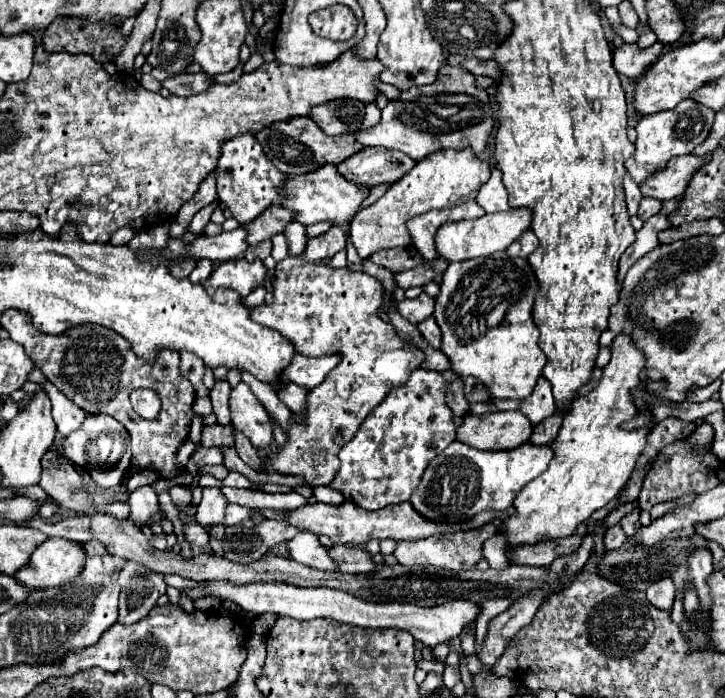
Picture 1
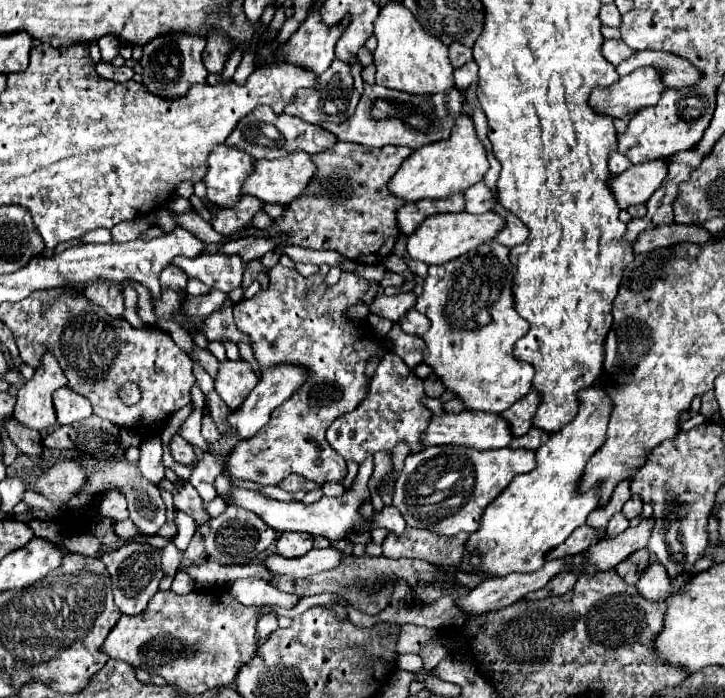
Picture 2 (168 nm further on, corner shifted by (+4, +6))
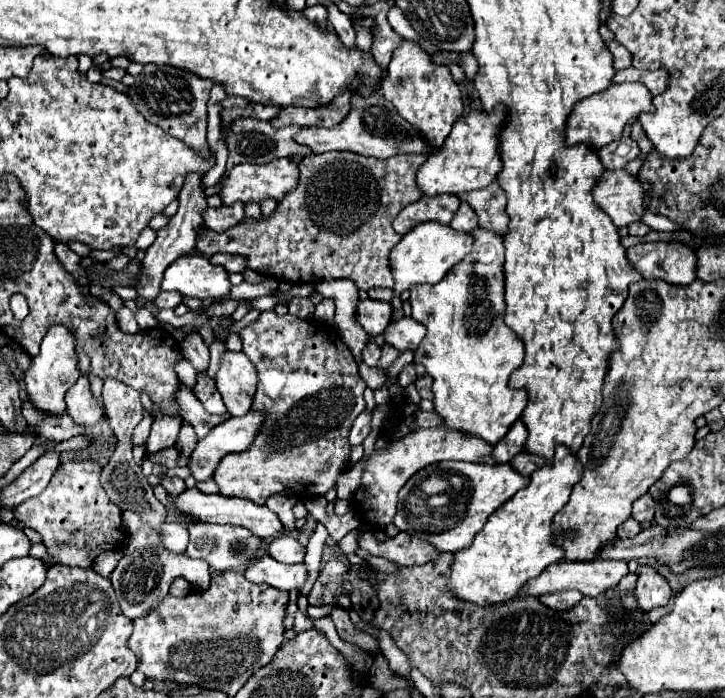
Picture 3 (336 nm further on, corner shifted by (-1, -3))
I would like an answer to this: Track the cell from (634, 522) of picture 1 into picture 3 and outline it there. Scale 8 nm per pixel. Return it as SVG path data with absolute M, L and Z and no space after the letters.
M649 493L639 497L633 503L633 519L637 519L639 523L653 521L653 513L655 513L655 503L653 503L653 497Z

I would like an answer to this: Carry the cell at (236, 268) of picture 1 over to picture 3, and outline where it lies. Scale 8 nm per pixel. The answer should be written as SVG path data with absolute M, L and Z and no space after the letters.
M183 255L167 267L161 291L177 291L203 301L229 295L231 283L221 265L211 265L203 255Z

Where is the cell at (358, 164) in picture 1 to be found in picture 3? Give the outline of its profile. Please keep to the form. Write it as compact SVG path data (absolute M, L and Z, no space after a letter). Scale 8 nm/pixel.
M329 151L323 155L307 155L299 163L301 179L297 189L283 197L277 203L273 215L259 215L257 219L245 217L241 225L227 229L225 233L213 233L211 229L203 229L197 237L197 251L205 255L213 253L229 253L241 255L245 259L247 269L253 269L261 275L275 277L279 281L289 283L315 283L323 279L351 279L357 289L371 287L387 287L393 289L393 277L389 269L389 251L401 241L401 235L391 227L397 213L417 199L423 197L417 187L417 171L419 165L427 161L427 153L419 155L397 155L385 161L375 157L363 157L351 151Z

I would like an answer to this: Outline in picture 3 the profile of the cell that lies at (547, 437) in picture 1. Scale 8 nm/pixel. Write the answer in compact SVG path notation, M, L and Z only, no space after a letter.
M519 453L511 459L511 467L521 473L523 477L529 477L533 471L537 471L539 467L545 465L545 459L541 459L539 455L529 455L529 453Z

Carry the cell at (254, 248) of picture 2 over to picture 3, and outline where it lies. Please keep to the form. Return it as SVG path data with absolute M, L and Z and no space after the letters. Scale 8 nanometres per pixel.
M239 255L227 257L227 261L223 265L225 265L225 269L229 269L229 273L243 273L245 271L245 259L241 259Z

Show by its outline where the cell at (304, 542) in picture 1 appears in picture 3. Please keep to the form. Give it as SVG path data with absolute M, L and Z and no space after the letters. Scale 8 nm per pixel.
M283 533L269 543L267 553L281 563L303 563L305 547L293 535Z

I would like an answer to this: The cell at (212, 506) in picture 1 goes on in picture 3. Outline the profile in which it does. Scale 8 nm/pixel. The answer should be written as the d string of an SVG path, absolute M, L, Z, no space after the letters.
M249 411L245 417L231 417L217 425L205 439L199 439L195 451L191 451L189 469L193 477L197 481L207 481L213 477L213 469L217 469L221 457L249 449L259 433L261 421L261 413Z

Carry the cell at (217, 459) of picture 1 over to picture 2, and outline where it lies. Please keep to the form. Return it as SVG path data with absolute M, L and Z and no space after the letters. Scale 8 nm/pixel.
M176 434L176 436L172 438L172 442L170 442L170 452L172 452L174 460L180 462L180 464L186 464L186 466L194 464L194 446L192 446L190 442L186 442L180 434Z

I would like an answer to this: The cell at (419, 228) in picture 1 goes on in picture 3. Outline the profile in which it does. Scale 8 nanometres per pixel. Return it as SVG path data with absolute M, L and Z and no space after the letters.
M437 195L437 197L421 197L421 201L415 201L413 205L407 205L393 221L393 229L401 235L409 233L415 225L423 221L439 221L449 223L455 211L459 209L459 199L455 195Z

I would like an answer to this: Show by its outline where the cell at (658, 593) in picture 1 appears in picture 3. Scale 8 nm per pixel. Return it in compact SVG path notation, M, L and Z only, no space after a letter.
M643 565L639 567L639 579L635 587L637 605L641 605L641 611L651 611L655 607L667 605L671 599L671 587L665 577L661 577L653 567Z

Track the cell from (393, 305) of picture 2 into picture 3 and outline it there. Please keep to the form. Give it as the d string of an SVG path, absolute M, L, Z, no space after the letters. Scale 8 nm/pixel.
M365 299L365 301L359 301L357 303L355 317L357 317L359 325L367 331L369 337L377 337L389 325L391 313L393 313L393 305L391 303Z

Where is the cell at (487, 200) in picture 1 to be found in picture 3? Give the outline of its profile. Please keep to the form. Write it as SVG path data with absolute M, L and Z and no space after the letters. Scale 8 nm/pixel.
M461 203L457 213L453 215L453 221L449 223L449 227L453 227L455 231L471 231L473 227L477 227L477 215L473 209L469 209L469 205Z

